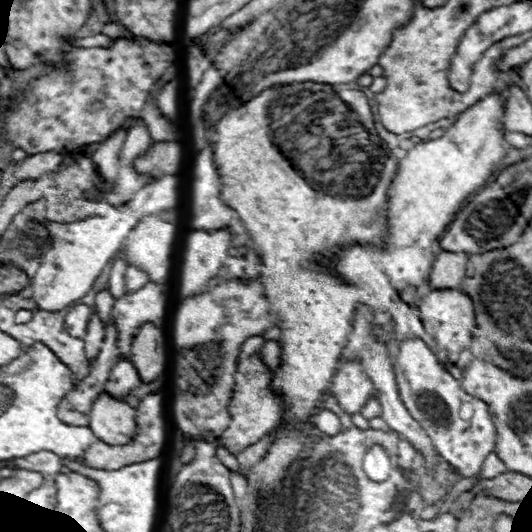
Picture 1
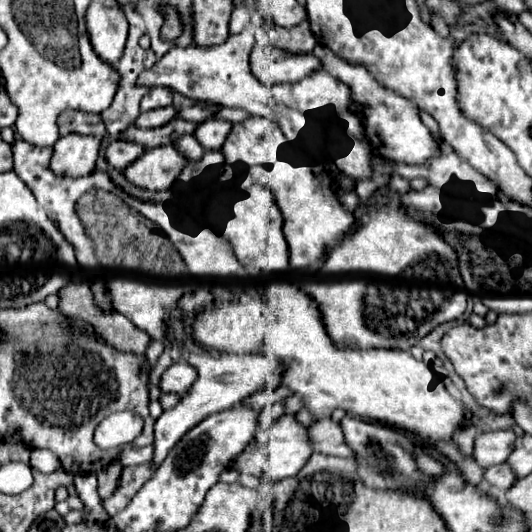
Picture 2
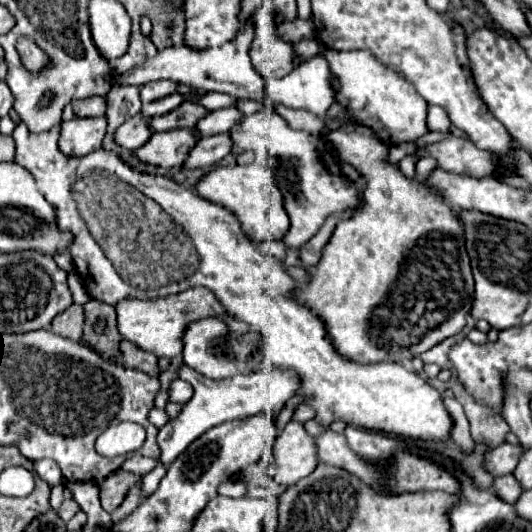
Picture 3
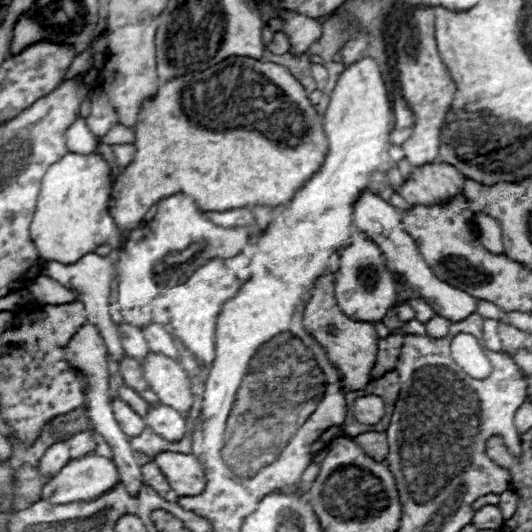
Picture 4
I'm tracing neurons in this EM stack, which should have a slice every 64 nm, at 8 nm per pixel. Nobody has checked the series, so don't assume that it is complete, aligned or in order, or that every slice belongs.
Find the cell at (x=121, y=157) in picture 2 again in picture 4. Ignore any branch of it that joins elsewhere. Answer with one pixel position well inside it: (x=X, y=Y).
(x=164, y=419)

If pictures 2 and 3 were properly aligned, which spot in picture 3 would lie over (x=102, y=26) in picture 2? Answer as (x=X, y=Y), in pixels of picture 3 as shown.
(x=103, y=16)

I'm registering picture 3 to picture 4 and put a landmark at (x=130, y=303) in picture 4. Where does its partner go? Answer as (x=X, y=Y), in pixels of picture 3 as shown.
(x=267, y=125)

